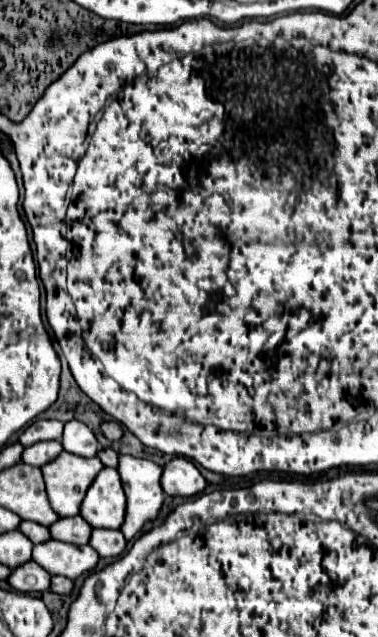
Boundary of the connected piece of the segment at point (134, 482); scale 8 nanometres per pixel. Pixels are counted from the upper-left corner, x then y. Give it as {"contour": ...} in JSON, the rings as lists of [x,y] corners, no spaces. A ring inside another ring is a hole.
{"contour":[[[119,456],[117,472],[121,476],[123,490],[125,490],[125,496],[127,496],[127,512],[125,512],[125,524],[121,526],[121,532],[123,532],[125,540],[131,540],[145,526],[145,522],[149,522],[149,520],[153,520],[157,516],[157,512],[159,512],[159,508],[163,504],[165,494],[163,494],[161,484],[159,484],[163,468],[157,466],[151,460],[145,460],[145,458]]]}

